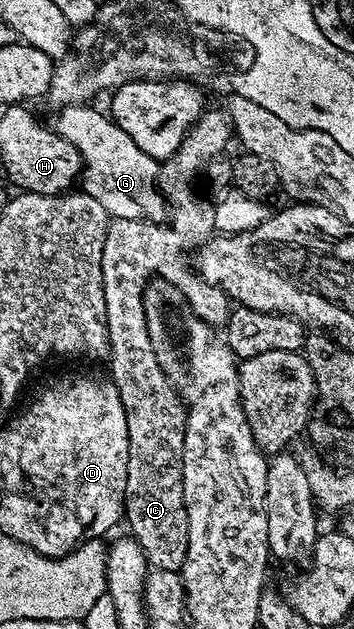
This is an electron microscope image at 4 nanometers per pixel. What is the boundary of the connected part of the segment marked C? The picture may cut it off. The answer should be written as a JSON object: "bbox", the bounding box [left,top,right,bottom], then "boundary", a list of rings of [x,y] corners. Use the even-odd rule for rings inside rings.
{"bbox":[106,316,188,573],"boundary":[[[118,316],[118,320],[106,320],[108,341],[109,379],[114,381],[124,406],[128,422],[128,482],[126,483],[125,523],[130,523],[129,535],[142,548],[147,565],[151,569],[172,570],[181,573],[188,554],[188,514],[184,506],[184,482],[182,481],[182,455],[186,433],[187,405],[183,397],[170,383],[170,377],[162,364],[156,362],[152,350],[150,331],[146,320],[130,320],[130,316]]]}

